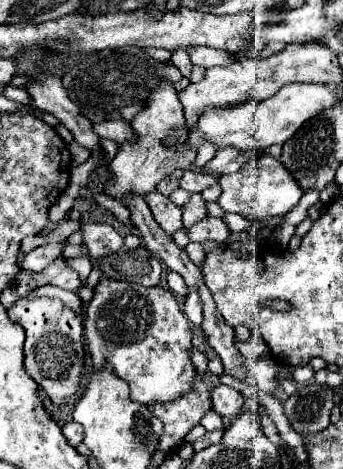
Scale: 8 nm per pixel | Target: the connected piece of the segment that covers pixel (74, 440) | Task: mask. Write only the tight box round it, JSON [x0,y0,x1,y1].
[63,422,83,446]

